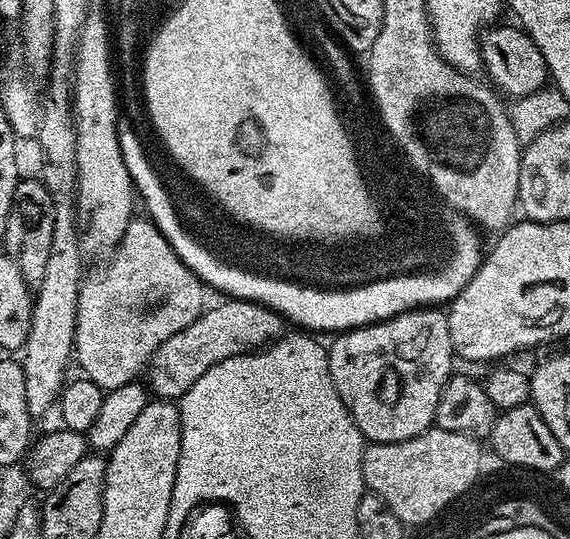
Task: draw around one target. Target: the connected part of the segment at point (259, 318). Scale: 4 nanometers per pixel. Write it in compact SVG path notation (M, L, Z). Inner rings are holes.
M230 298L219 303L223 304L216 308L208 307L189 326L185 326L185 330L173 334L173 338L169 338L169 342L161 345L151 357L145 377L150 391L158 399L178 401L189 390L189 386L193 386L193 382L197 382L205 370L217 366L217 362L246 352L258 352L284 335L283 317L265 306Z

